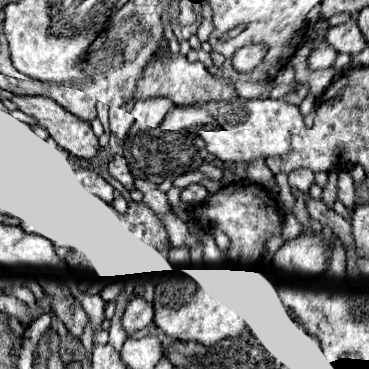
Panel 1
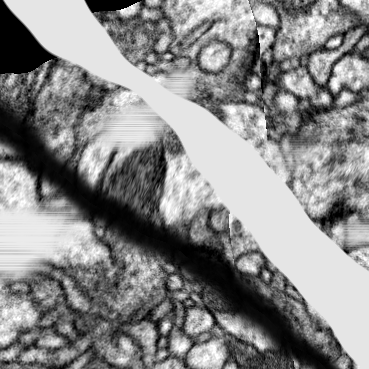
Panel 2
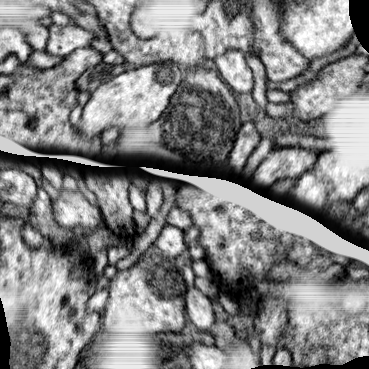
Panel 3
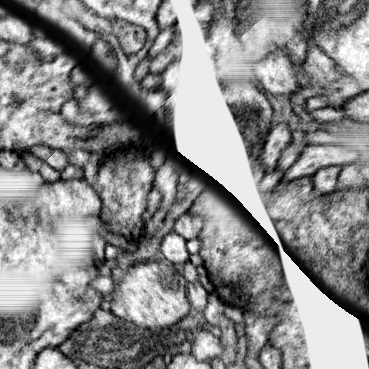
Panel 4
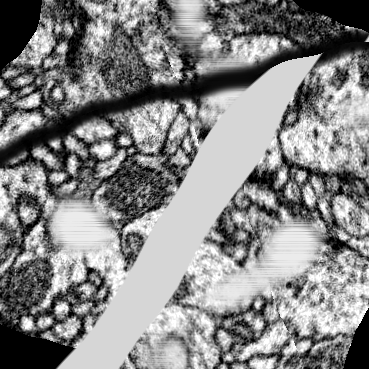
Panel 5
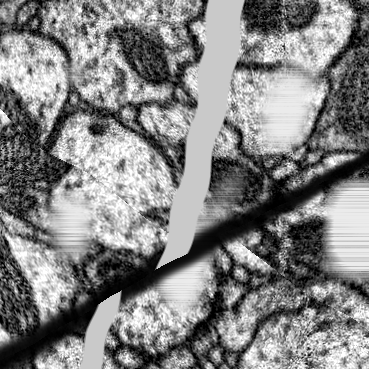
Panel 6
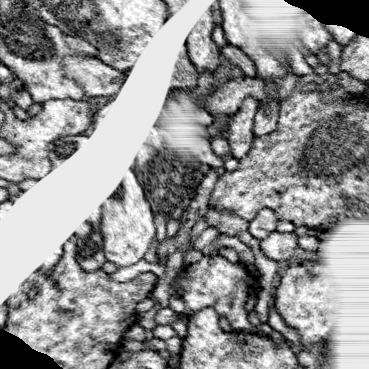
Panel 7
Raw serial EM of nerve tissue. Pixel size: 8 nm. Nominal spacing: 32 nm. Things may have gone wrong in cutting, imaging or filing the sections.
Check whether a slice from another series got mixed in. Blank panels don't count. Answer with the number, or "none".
6

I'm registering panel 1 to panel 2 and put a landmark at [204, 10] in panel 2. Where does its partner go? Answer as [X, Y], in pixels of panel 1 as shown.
[241, 11]

